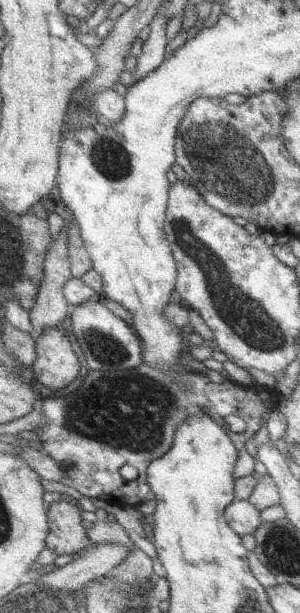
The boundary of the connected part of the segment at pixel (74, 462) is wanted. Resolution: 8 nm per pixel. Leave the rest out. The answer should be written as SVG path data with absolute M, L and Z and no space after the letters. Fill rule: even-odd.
M144 364L131 370L89 371L84 376L82 384L78 388L74 388L70 394L66 394L62 398L46 397L44 402L39 404L40 413L46 419L46 423L42 423L40 427L32 431L38 436L40 452L44 452L54 463L64 462L68 465L67 480L59 483L76 490L82 496L102 499L114 506L128 507L154 498L150 488L146 485L146 466L168 451L172 445L176 425L190 416L195 416L195 414L206 414L210 419L215 420L220 427L226 429L228 438L237 450L237 460L234 464L232 477L236 479L251 475L254 472L253 467L256 465L256 461L248 455L244 444L261 428L260 415L262 415L262 411L265 411L266 408L272 410L280 398L273 393L273 390L259 388L254 384L242 385L232 381L224 384L212 383L206 376L196 371L186 372L181 366L173 372L179 378L178 383L171 382L173 376L158 373L155 369ZM74 396L76 396L76 436L74 436ZM228 415L238 416L245 422L243 432L234 433L227 429L224 417ZM124 465L132 466L138 471L138 477L135 480L123 480L119 476L118 469Z

